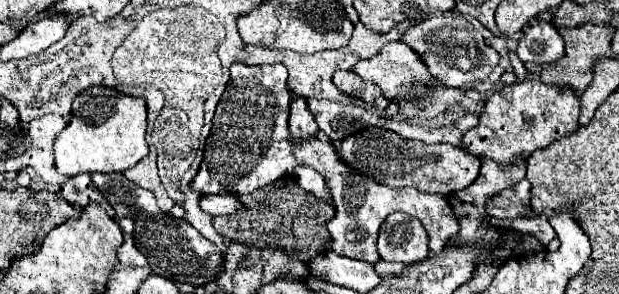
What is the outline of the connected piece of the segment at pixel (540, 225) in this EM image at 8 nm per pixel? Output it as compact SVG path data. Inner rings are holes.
M545 215L533 218L517 217L515 219L503 220L490 216L489 223L491 223L491 225L495 225L495 227L513 229L522 234L531 234L539 239L545 247L553 238L556 237L556 233Z

